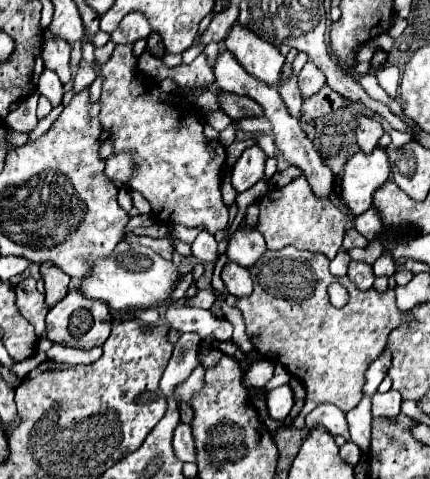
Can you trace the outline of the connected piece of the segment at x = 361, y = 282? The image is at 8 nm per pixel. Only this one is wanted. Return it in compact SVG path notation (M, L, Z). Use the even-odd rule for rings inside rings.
M352 260L350 266L348 266L347 276L356 284L358 290L368 290L374 284L372 266L370 264L364 264L364 262L354 262Z

